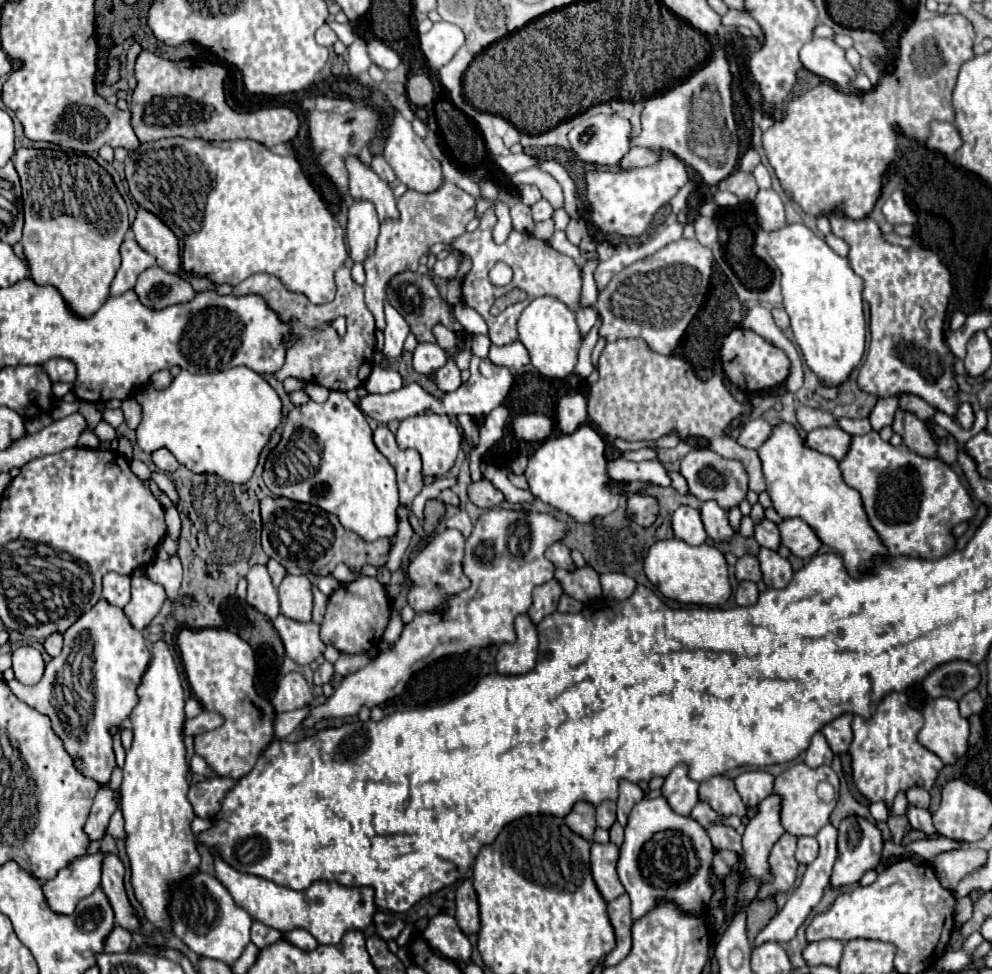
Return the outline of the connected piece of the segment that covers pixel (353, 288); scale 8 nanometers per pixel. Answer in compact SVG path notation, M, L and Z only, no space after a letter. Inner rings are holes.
M342 266L336 272L336 298L328 304L312 304L304 294L290 292L282 286L282 282L276 276L270 274L254 274L234 286L234 296L244 296L244 294L260 294L266 302L268 308L278 314L282 322L292 324L292 334L298 338L288 350L286 350L286 362L284 366L274 374L276 380L284 380L288 376L320 384L328 390L340 390L340 392L350 392L360 388L374 366L374 352L376 352L376 338L374 338L374 316L364 304L364 288L356 284L350 276L350 270ZM344 316L346 318L346 334L338 336L332 326L328 326L334 318Z

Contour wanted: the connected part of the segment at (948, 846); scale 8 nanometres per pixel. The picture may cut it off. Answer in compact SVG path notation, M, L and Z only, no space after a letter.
M940 836L938 840L916 840L916 842L912 842L912 844L906 846L906 850L910 854L918 854L924 860L930 860L936 854L946 852L946 850L954 850L954 848L960 848L960 844L954 842L954 840L950 840L950 838L944 838L944 836Z

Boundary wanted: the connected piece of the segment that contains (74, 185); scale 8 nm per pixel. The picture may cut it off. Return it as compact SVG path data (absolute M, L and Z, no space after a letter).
M20 148L14 156L16 170L22 182L22 206L24 206L24 256L30 268L30 278L38 286L54 286L66 300L68 308L78 318L90 318L106 302L110 282L120 268L120 244L128 232L128 212L122 196L118 194L112 176L88 156L66 154L58 150L34 150Z

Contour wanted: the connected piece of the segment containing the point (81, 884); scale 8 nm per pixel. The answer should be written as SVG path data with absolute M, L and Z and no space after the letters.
M104 852L84 854L64 866L56 878L42 884L46 900L56 914L72 914L76 904L100 886Z

